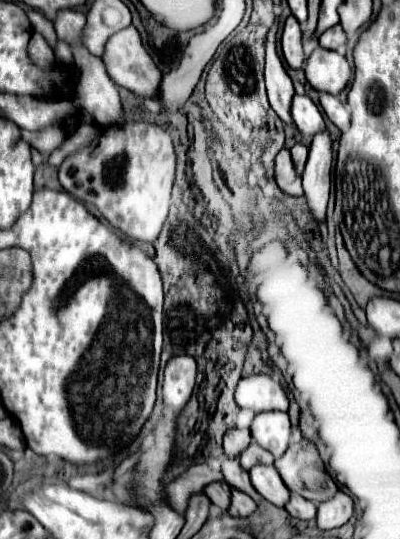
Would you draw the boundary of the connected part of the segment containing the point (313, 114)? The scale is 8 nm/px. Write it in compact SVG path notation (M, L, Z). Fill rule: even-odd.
M297 94L293 96L291 118L303 136L313 136L319 130L325 130L323 116L309 96L297 96Z

